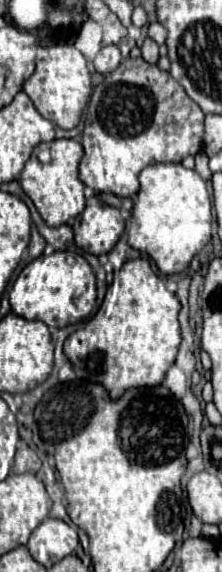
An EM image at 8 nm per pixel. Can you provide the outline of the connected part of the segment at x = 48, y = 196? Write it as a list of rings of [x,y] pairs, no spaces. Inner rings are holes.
[[[54,139],[48,143],[52,161],[50,163],[40,163],[36,153],[28,159],[28,163],[22,169],[20,175],[20,185],[24,193],[32,199],[36,205],[40,217],[46,221],[50,227],[58,227],[68,223],[70,219],[78,217],[84,211],[84,183],[78,179],[78,163],[84,155],[82,145],[74,139]]]

